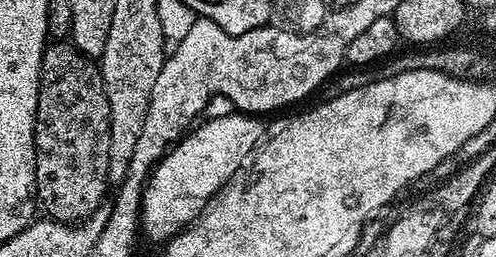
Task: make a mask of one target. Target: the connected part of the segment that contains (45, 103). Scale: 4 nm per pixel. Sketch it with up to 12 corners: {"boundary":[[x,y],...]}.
{"boundary":[[70,42],[43,52],[35,194],[86,221],[109,189],[109,98]]}

